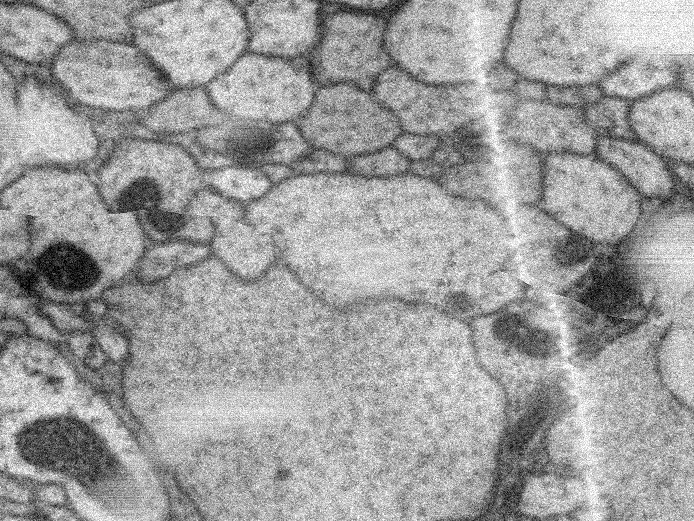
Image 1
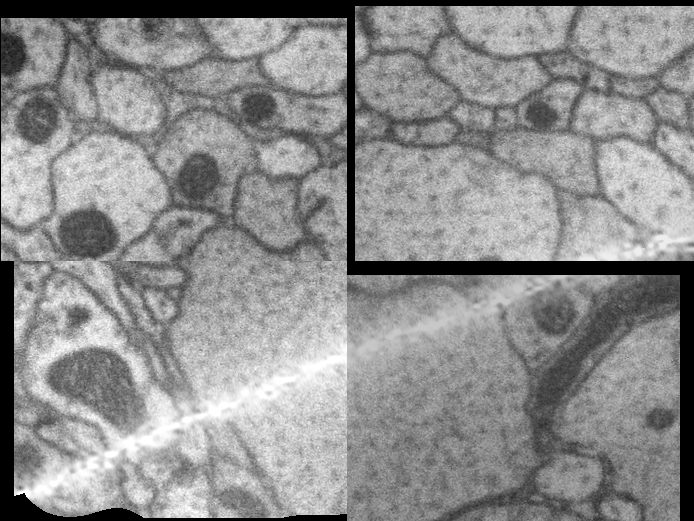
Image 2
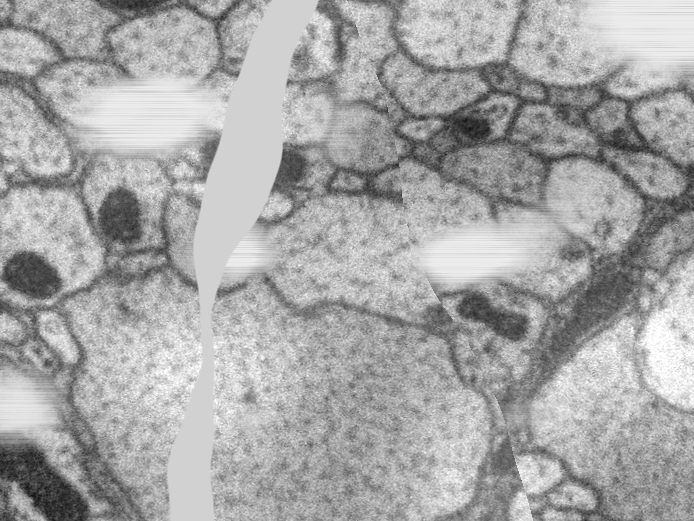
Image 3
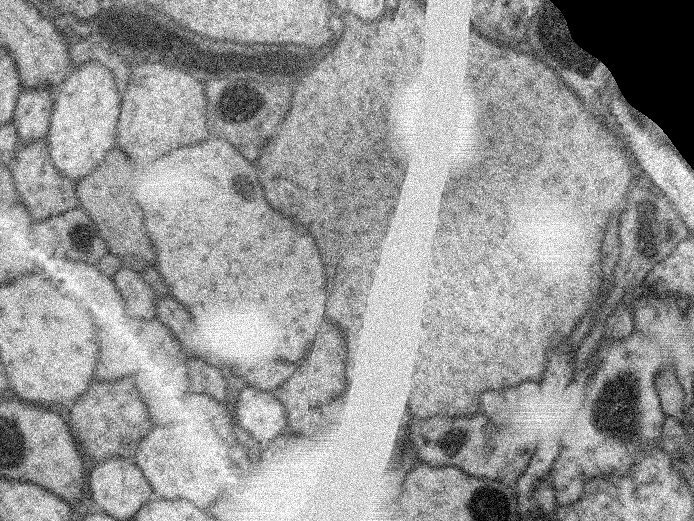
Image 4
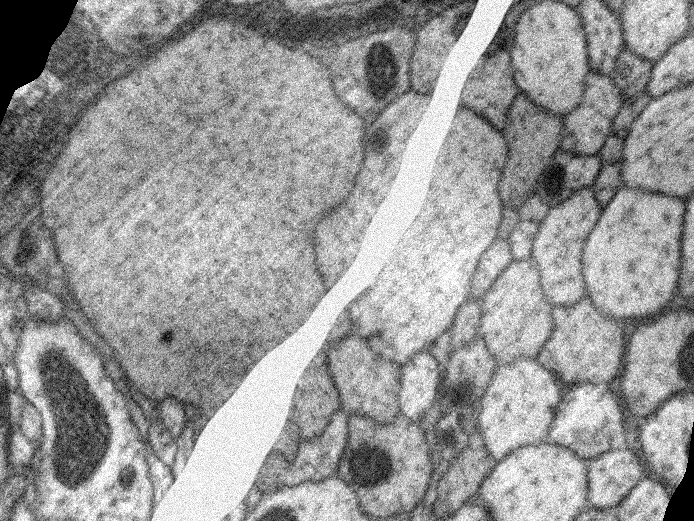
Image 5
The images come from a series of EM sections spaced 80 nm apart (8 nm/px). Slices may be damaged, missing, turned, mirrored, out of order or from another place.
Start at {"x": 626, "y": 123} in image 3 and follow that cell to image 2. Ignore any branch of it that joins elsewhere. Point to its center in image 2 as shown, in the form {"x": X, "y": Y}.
{"x": 669, "y": 107}

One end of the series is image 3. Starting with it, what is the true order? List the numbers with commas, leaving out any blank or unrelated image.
3, 1, 5, 2, 4

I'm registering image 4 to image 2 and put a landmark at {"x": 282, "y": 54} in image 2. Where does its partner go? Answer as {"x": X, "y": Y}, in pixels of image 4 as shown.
{"x": 187, "y": 489}

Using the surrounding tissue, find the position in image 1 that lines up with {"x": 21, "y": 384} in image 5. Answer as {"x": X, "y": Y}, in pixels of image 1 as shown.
{"x": 86, "y": 516}

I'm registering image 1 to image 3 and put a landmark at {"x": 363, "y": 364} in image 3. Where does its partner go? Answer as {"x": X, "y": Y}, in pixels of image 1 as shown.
{"x": 384, "y": 350}

